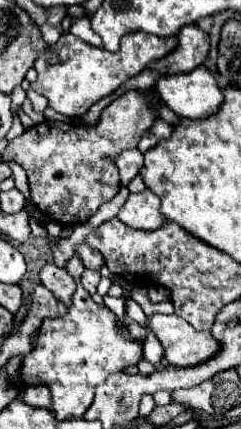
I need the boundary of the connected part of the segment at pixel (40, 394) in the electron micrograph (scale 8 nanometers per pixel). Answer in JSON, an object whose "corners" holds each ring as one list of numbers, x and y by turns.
{"corners":[[25,385,25,393,23,399,29,405,37,405,37,407,51,407,51,391,49,387,43,385]]}

